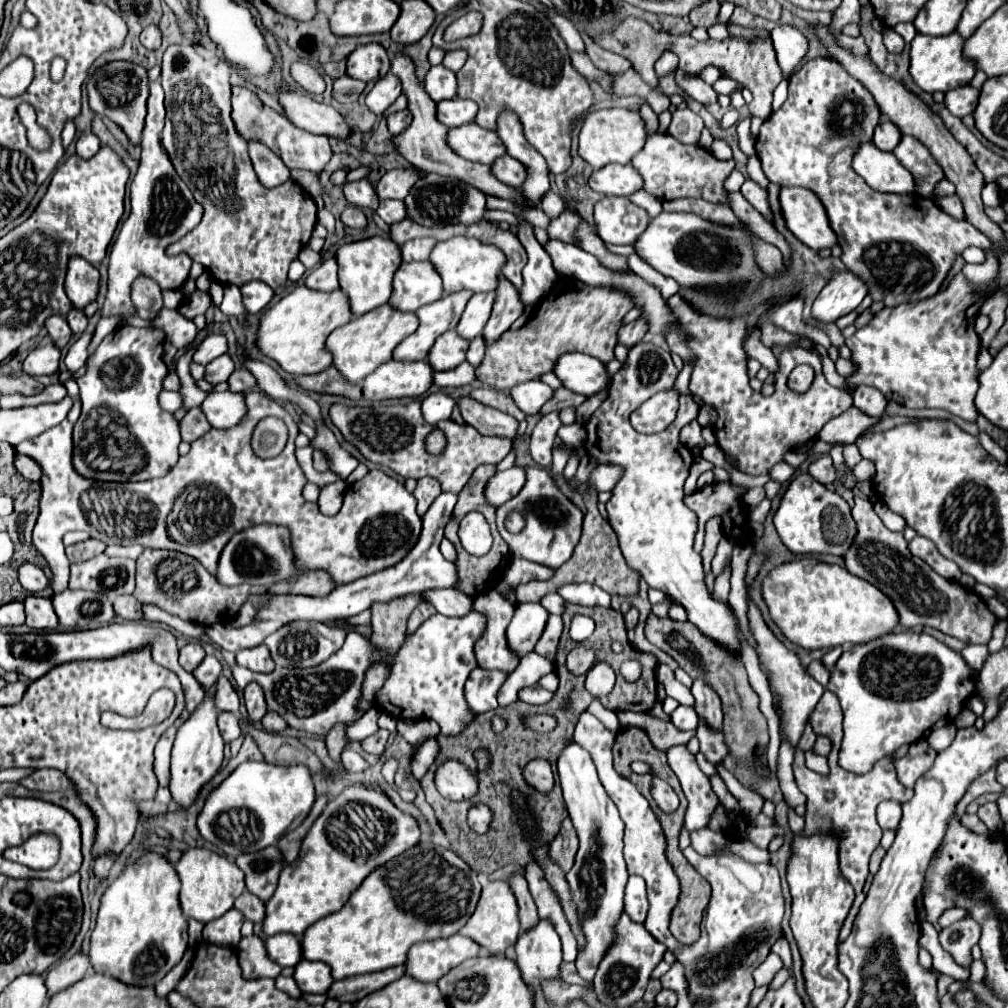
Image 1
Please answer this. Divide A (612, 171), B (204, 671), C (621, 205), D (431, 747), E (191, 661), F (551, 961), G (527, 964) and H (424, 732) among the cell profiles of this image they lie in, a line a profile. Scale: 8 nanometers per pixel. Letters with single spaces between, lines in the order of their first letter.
A
B
C
D
E
F G
H

